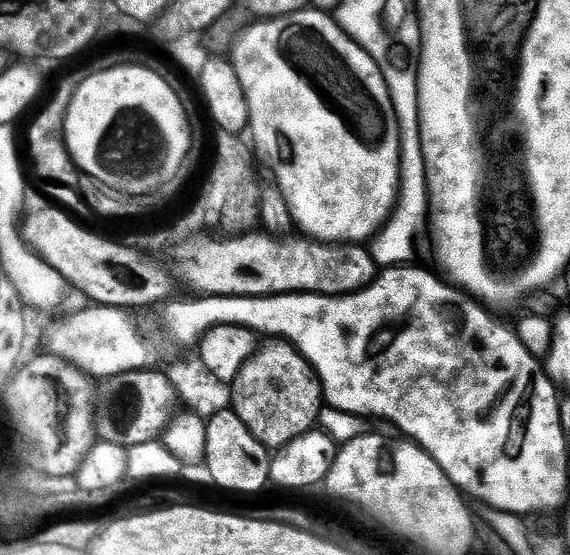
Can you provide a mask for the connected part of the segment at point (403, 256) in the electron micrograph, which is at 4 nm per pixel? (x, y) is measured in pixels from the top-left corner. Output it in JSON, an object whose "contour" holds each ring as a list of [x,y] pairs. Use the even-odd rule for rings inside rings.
{"contour":[[[414,65],[399,66],[396,70],[386,71],[387,86],[399,117],[399,177],[401,187],[399,200],[394,214],[386,226],[375,235],[369,249],[380,267],[390,268],[410,263],[415,254],[415,241],[429,222],[429,195],[427,193],[427,169],[423,159],[423,141],[419,135],[419,79]]]}

